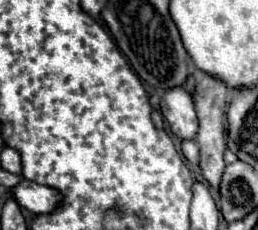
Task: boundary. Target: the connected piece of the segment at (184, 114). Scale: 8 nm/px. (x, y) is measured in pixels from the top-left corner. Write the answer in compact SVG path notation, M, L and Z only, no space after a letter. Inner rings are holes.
M176 87L166 91L160 101L160 111L170 123L170 131L178 139L190 139L190 141L196 139L196 131L198 131L196 109L186 89Z

